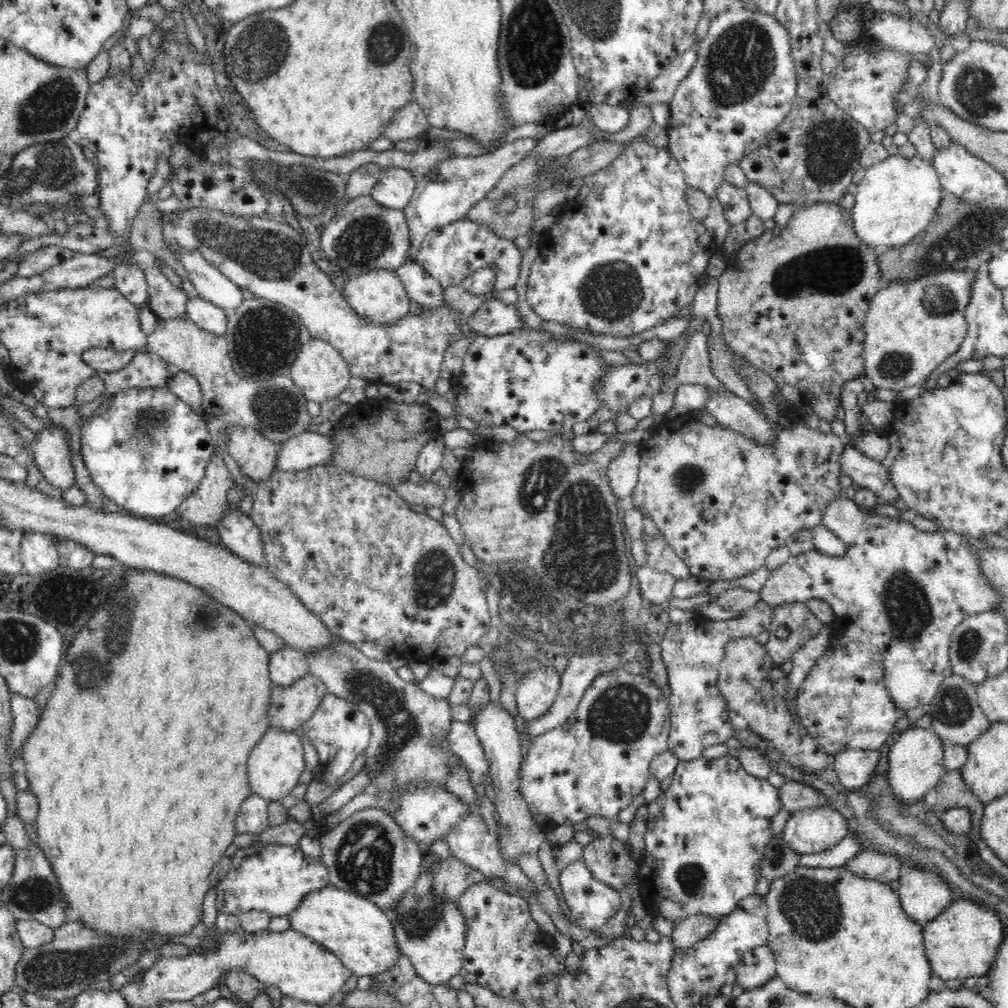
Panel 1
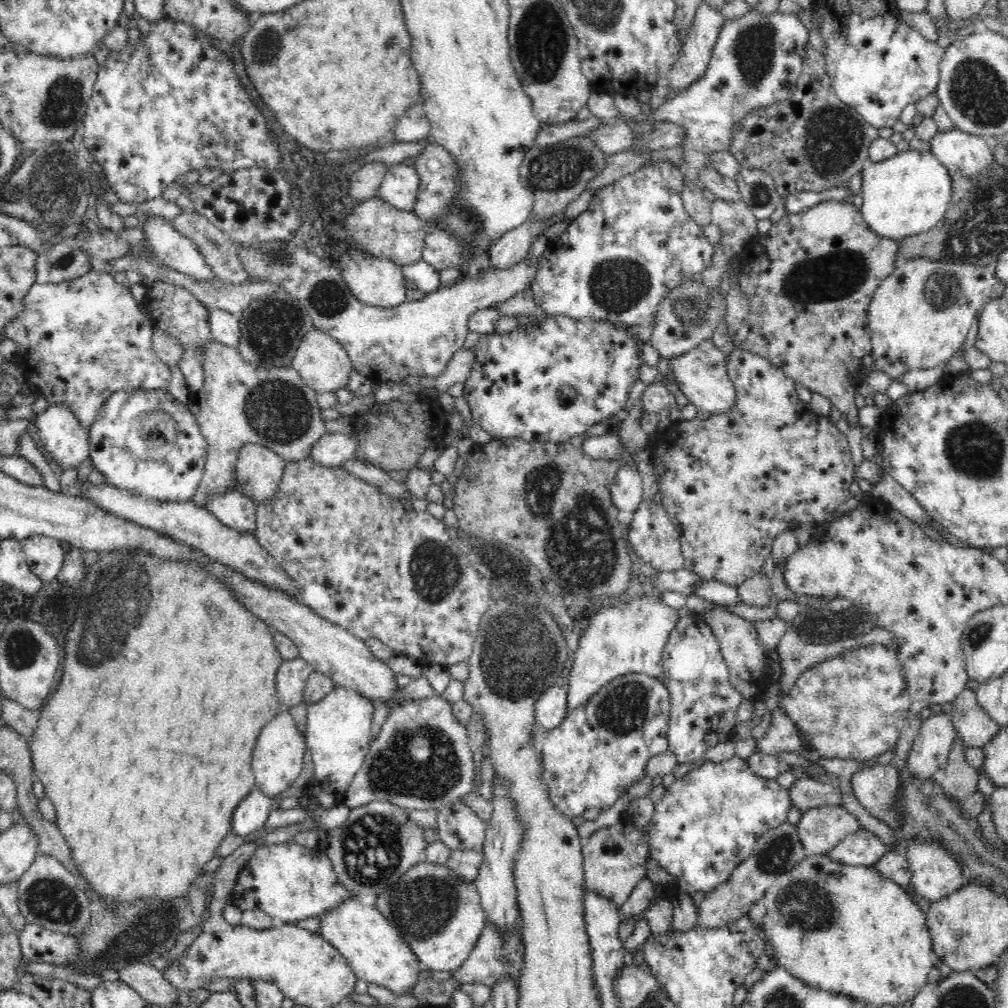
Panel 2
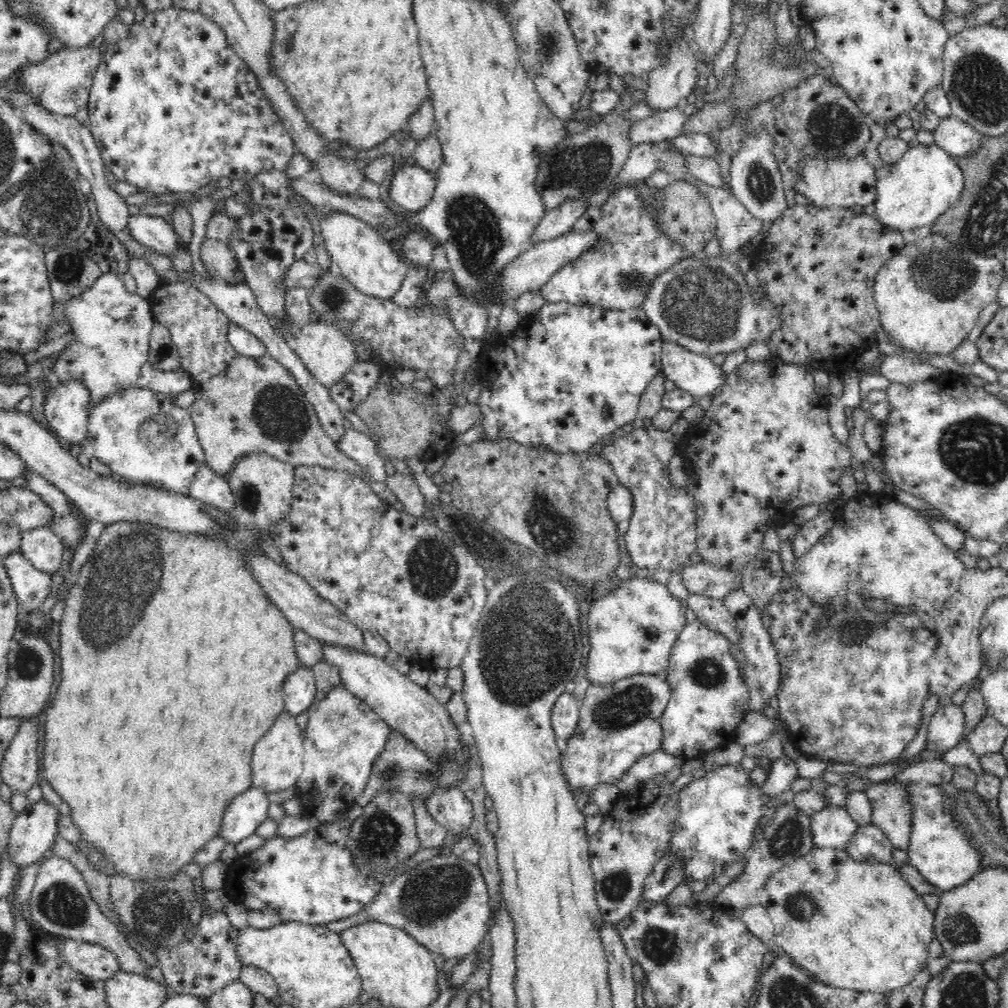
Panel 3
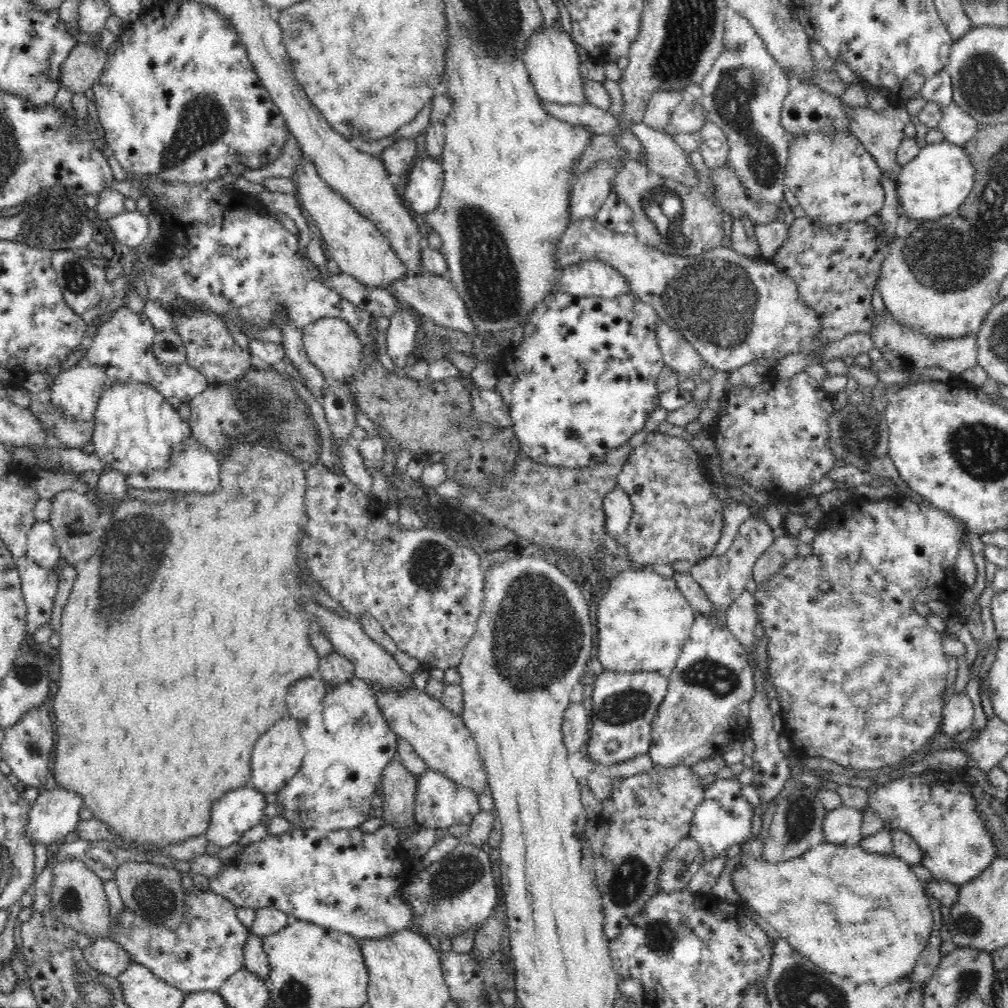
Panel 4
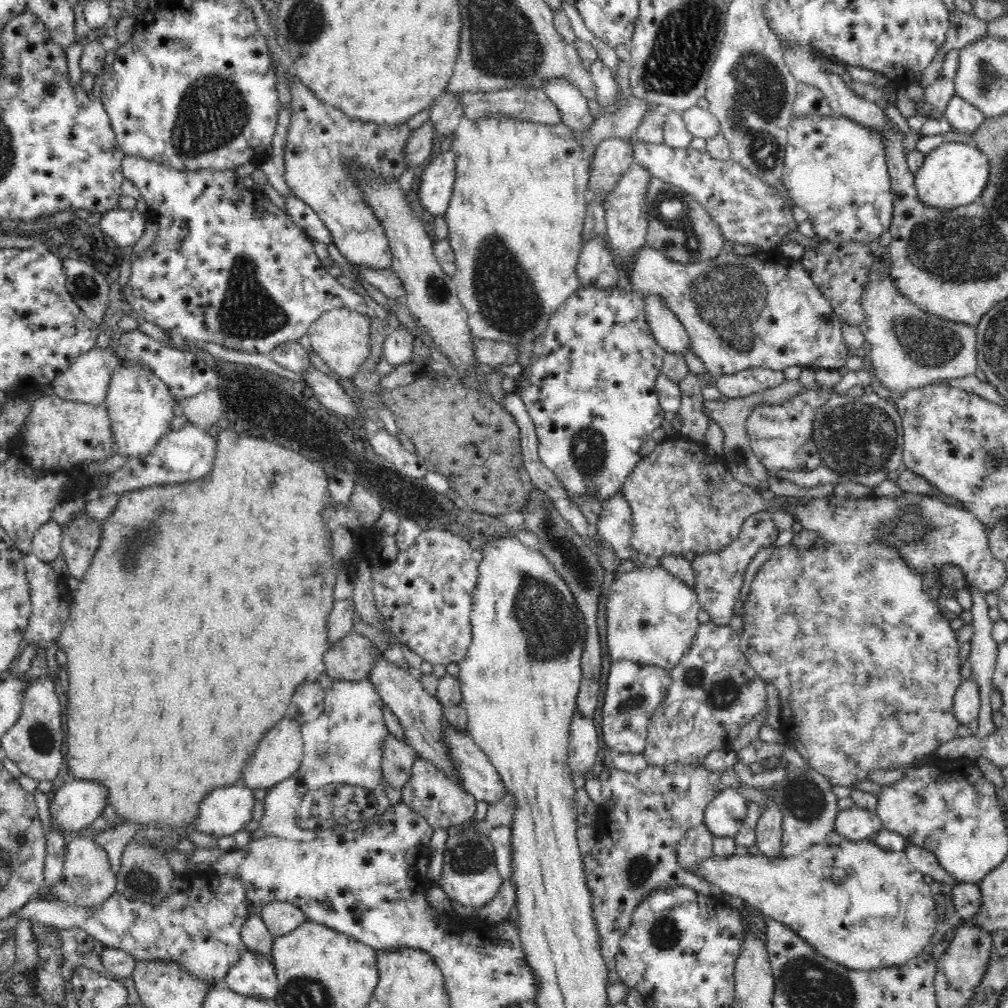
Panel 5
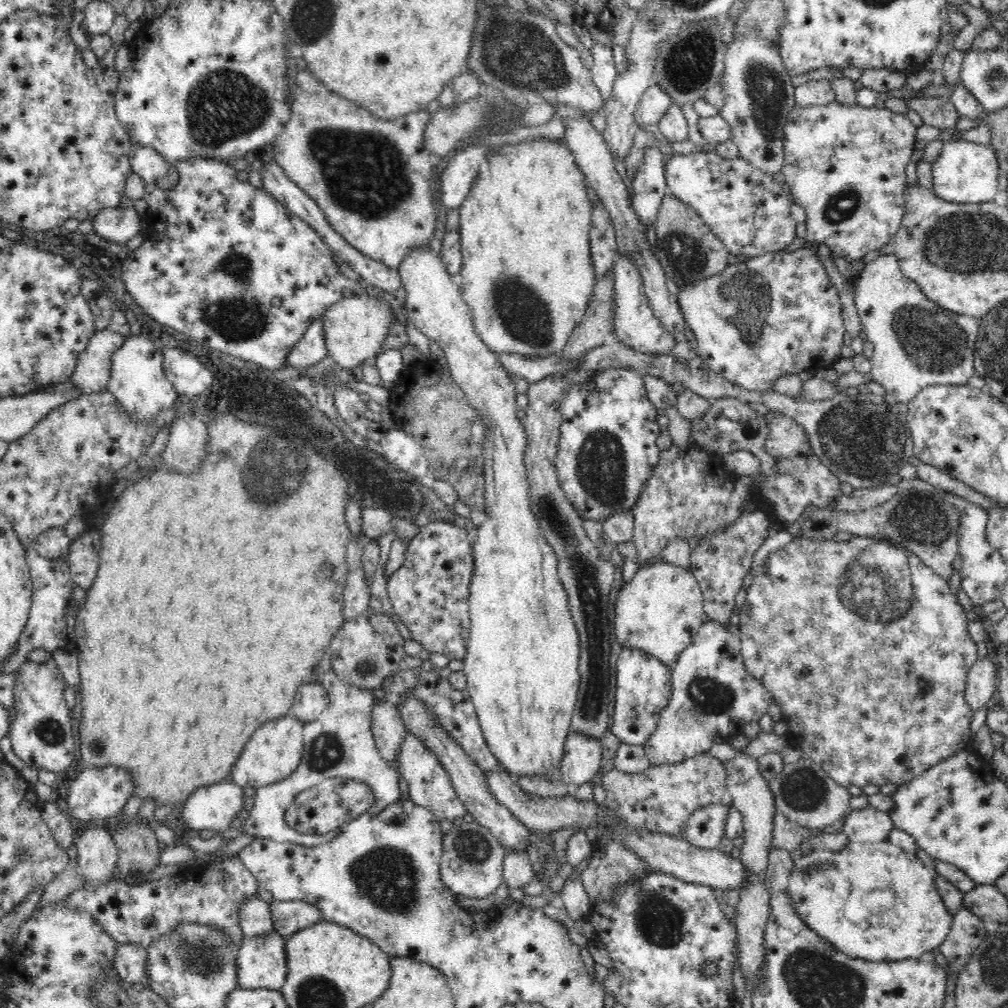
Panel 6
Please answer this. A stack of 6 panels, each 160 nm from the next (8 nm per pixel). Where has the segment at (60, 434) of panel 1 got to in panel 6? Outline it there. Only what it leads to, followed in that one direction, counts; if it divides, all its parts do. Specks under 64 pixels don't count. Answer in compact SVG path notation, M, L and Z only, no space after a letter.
M107 327L104 330L97 330L87 348L80 354L75 371L69 376L71 382L82 395L92 394L96 392L104 392L107 390L110 380L112 356L116 350L122 347L125 342L125 336L118 333L117 327Z

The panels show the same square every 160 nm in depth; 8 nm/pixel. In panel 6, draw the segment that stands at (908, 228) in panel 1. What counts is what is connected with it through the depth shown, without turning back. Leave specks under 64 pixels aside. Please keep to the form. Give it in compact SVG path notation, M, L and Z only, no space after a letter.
M955 139L943 143L938 159L932 165L931 191L946 202L976 205L976 202L990 202L998 188L998 169L1000 163L991 145L984 145Z

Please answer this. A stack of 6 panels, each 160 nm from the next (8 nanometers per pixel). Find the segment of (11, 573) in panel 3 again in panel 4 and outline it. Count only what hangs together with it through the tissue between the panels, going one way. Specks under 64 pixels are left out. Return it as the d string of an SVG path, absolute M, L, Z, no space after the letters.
M26 555L15 558L15 565L27 606L27 633L34 634L43 624L50 623L54 597L58 592L58 575L53 569L38 566Z

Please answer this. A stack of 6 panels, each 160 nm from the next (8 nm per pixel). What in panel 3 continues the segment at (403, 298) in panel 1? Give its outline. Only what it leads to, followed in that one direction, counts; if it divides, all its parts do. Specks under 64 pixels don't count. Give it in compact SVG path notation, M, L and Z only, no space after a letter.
M327 209L325 214L318 210L326 249L333 262L342 269L343 278L362 294L376 298L392 299L400 291L408 274L408 262L392 248L392 240L385 240L387 232L381 233L366 222L342 211Z

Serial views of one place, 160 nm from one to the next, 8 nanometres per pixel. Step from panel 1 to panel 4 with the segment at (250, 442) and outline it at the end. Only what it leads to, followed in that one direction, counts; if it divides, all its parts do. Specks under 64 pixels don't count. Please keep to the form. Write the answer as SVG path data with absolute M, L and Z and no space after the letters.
M244 440L234 443L221 459L221 490L215 494L178 492L173 501L148 503L128 497L120 502L105 526L100 548L76 568L77 577L61 614L58 648L61 656L60 688L54 696L55 782L62 789L78 793L83 807L92 812L96 821L106 824L114 837L143 846L145 850L154 850L158 846L166 848L168 844L191 840L208 831L212 806L225 793L249 782L252 773L250 756L260 734L289 716L287 696L292 683L318 675L320 656L309 641L309 632L315 628L303 608L308 599L313 599L301 579L302 575L309 576L309 570L299 547L301 526L307 521L304 500L308 488L306 465L267 443L254 441L250 444Z

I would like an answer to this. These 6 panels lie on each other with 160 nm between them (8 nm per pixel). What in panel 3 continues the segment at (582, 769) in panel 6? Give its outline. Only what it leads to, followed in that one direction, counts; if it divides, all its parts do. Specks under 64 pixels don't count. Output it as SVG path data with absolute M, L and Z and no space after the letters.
M564 691L556 700L556 706L552 709L552 727L556 734L556 742L560 751L568 746L567 742L576 736L576 728L580 722L581 700L574 698L572 694Z

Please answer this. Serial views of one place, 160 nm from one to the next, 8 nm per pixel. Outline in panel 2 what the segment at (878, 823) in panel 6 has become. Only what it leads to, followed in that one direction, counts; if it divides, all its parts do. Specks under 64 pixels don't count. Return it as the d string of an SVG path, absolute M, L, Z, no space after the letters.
M840 804L834 806L822 805L816 808L806 809L799 819L797 823L798 835L800 835L800 842L806 849L806 857L827 853L841 840L844 840L846 836L855 834L860 828L858 818L850 814Z

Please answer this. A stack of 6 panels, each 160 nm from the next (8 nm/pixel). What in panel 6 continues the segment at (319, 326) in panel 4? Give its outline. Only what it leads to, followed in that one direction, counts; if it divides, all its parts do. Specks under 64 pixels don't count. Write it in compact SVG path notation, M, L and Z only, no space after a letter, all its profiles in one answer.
M365 292L348 294L338 302L331 304L322 316L328 356L332 357L340 368L356 371L364 360L381 354L382 344L387 338L388 328L394 320L394 315L388 301L369 297Z

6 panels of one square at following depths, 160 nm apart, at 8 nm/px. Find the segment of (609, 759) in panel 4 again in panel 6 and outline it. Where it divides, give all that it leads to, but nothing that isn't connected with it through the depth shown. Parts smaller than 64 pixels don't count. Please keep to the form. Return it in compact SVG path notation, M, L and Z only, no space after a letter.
M624 648L616 661L616 708L612 716L610 730L624 744L644 747L658 726L660 712L668 706L672 695L671 667L643 650Z

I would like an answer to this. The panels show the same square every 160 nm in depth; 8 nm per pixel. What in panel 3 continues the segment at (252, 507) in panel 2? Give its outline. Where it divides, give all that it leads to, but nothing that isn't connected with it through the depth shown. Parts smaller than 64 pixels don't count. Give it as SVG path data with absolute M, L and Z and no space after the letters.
M202 462L192 478L188 493L192 498L212 508L220 508L224 512L232 512L236 499L225 476L216 474L207 464Z

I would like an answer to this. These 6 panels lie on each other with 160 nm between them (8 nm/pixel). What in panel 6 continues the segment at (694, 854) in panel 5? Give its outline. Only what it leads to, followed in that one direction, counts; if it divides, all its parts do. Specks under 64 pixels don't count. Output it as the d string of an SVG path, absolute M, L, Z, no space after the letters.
M728 800L694 810L681 831L681 837L700 849L718 849L726 834Z

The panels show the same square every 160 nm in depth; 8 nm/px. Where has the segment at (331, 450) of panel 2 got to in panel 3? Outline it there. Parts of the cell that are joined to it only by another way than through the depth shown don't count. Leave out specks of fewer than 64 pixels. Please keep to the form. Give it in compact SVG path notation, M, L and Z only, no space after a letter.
M350 428L344 431L342 438L339 438L335 445L340 452L356 460L362 469L366 469L372 475L372 480L385 482L387 478L384 469L386 458L377 453L377 445L370 437Z

